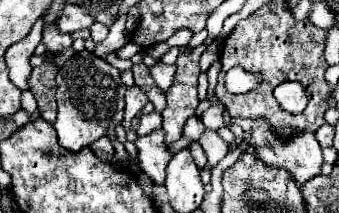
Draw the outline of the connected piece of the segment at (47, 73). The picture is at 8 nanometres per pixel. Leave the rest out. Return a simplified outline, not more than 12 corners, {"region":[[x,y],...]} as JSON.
{"region":[[56,64],[32,68],[28,78],[42,118],[56,120]]}

